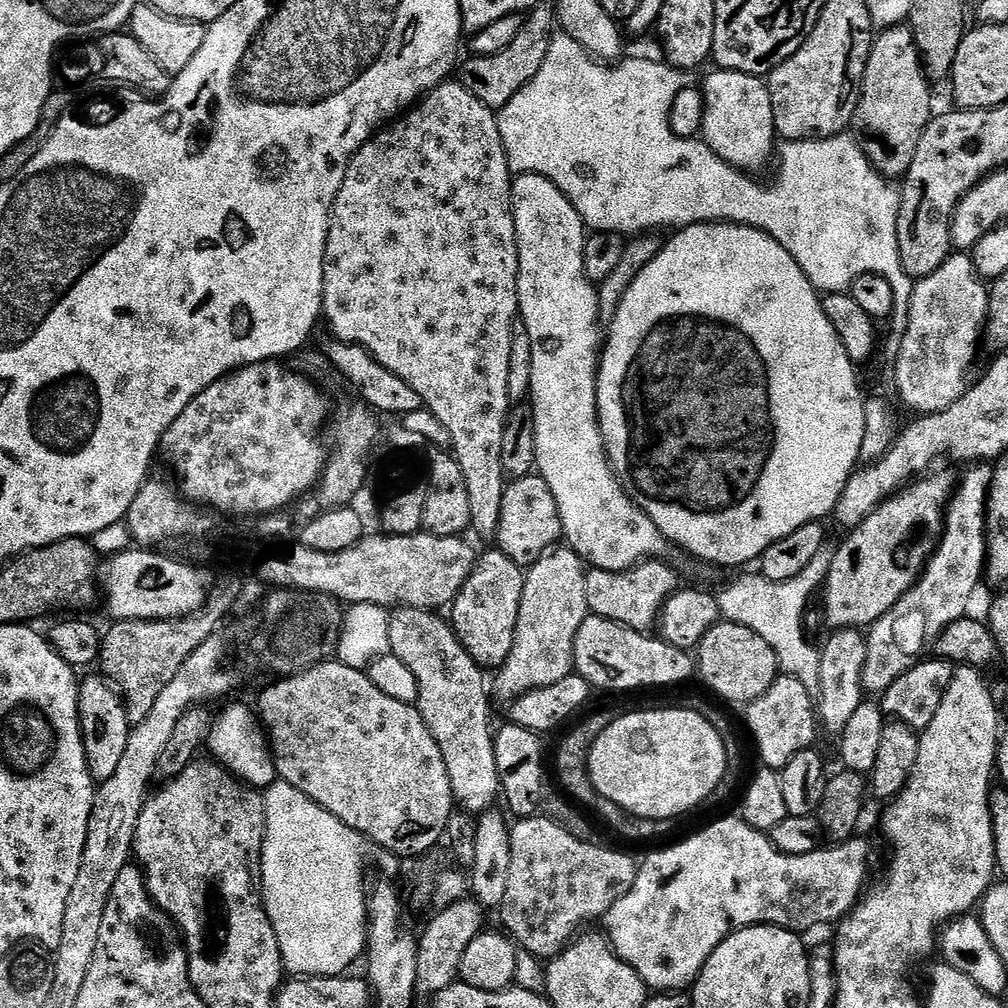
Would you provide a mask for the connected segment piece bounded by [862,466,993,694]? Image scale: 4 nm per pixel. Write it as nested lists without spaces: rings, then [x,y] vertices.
[[[972,466],[964,476],[964,481],[959,481],[954,495],[948,505],[942,535],[935,545],[934,551],[916,585],[882,618],[867,629],[866,662],[862,670],[862,682],[865,693],[882,694],[906,670],[917,663],[925,655],[924,652],[933,647],[940,635],[950,625],[969,615],[968,607],[972,604],[972,595],[980,584],[980,576],[986,572],[986,557],[988,555],[988,492],[992,489],[993,469],[988,466]]]

